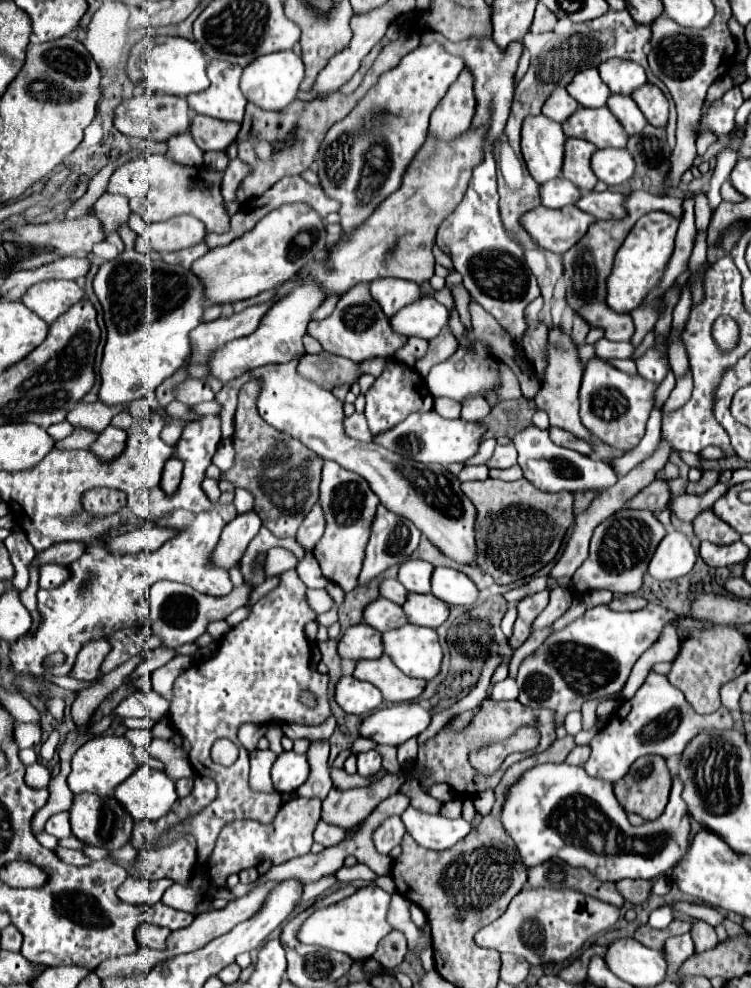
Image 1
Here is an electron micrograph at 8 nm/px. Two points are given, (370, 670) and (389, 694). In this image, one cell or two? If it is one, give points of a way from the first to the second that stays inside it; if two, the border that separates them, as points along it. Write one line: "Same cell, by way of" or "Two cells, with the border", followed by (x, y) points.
Same cell, by way of (380, 683)

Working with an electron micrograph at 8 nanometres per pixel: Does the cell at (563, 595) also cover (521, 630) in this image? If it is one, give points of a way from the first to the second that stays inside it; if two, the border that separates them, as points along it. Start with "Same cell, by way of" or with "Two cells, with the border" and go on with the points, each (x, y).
Two cells, with the border (530, 634), (533, 621), (549, 604), (550, 589)

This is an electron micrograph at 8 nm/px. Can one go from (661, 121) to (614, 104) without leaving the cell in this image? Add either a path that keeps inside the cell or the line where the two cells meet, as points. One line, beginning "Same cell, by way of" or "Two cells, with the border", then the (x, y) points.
Two cells, with the border (631, 96), (633, 98), (633, 101), (635, 101), (635, 103), (638, 105), (638, 108), (643, 112), (645, 119), (647, 119), (648, 121), (648, 124)

